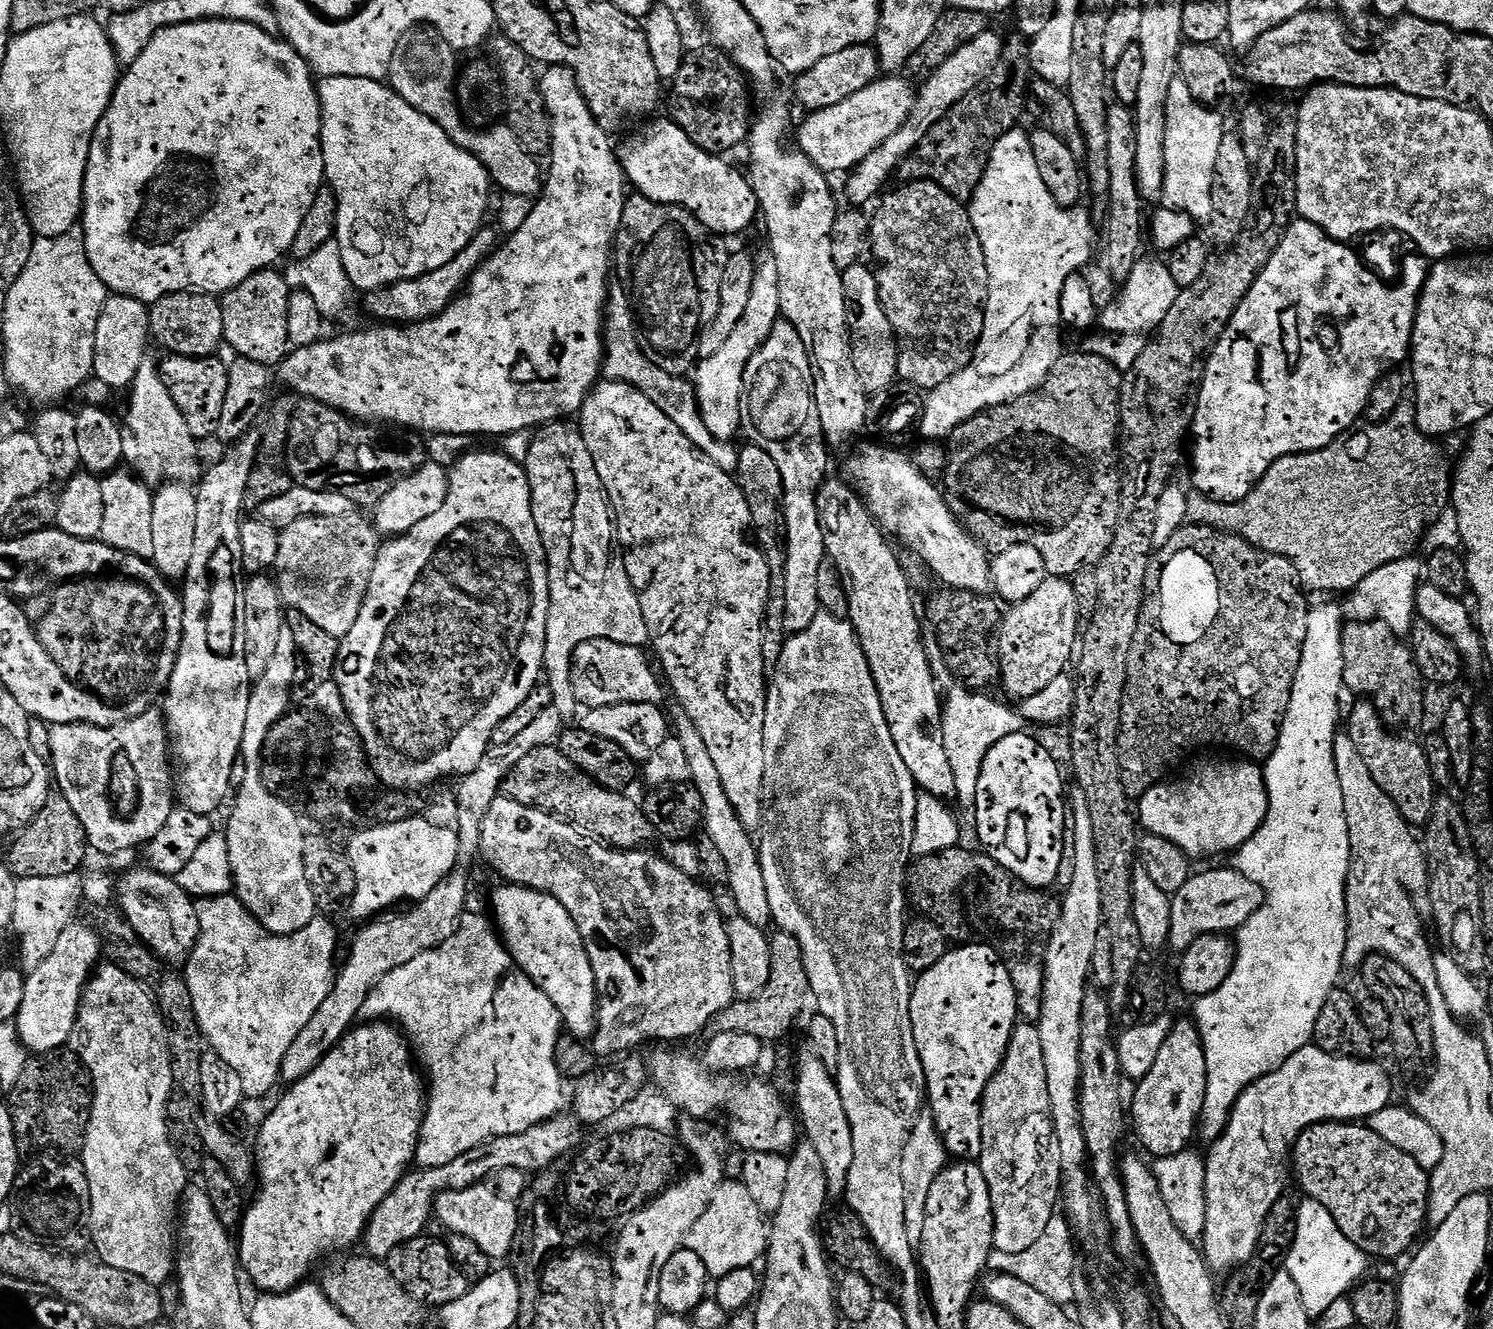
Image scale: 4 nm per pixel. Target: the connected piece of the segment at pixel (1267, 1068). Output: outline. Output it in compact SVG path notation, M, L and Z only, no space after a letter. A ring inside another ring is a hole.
M1324 604L1318 608L1313 607L1308 613L1306 642L1302 646L1302 658L1299 660L1294 686L1291 688L1290 704L1284 715L1284 724L1280 727L1280 737L1276 743L1276 748L1263 765L1264 784L1268 788L1268 812L1264 816L1264 821L1258 831L1241 848L1237 848L1234 853L1236 871L1242 873L1250 882L1254 882L1264 891L1264 904L1254 914L1250 914L1250 918L1245 924L1236 929L1234 933L1236 958L1226 981L1218 990L1206 996L1201 996L1195 1001L1196 1006L1192 1018L1199 1030L1200 1042L1203 1046L1205 1077L1207 1080L1203 1108L1200 1110L1198 1122L1198 1134L1200 1138L1206 1139L1206 1142L1214 1141L1223 1134L1233 1106L1249 1085L1258 1078L1274 1071L1286 1058L1290 1058L1298 1050L1307 1048L1313 1043L1312 1035L1314 1034L1314 1026L1318 1022L1318 1014L1322 1012L1322 1006L1326 1006L1326 998L1330 993L1337 991L1339 984L1336 983L1340 980L1340 968L1345 967L1344 951L1348 941L1348 915L1346 914L1344 891L1346 890L1346 881L1348 881L1352 851L1350 850L1350 834L1346 826L1346 810L1342 802L1342 786L1338 786L1338 774L1334 770L1333 748L1333 743L1338 735L1338 729L1336 728L1340 716L1338 696L1344 688L1343 632L1345 627L1345 621L1342 622L1342 610L1336 604Z

